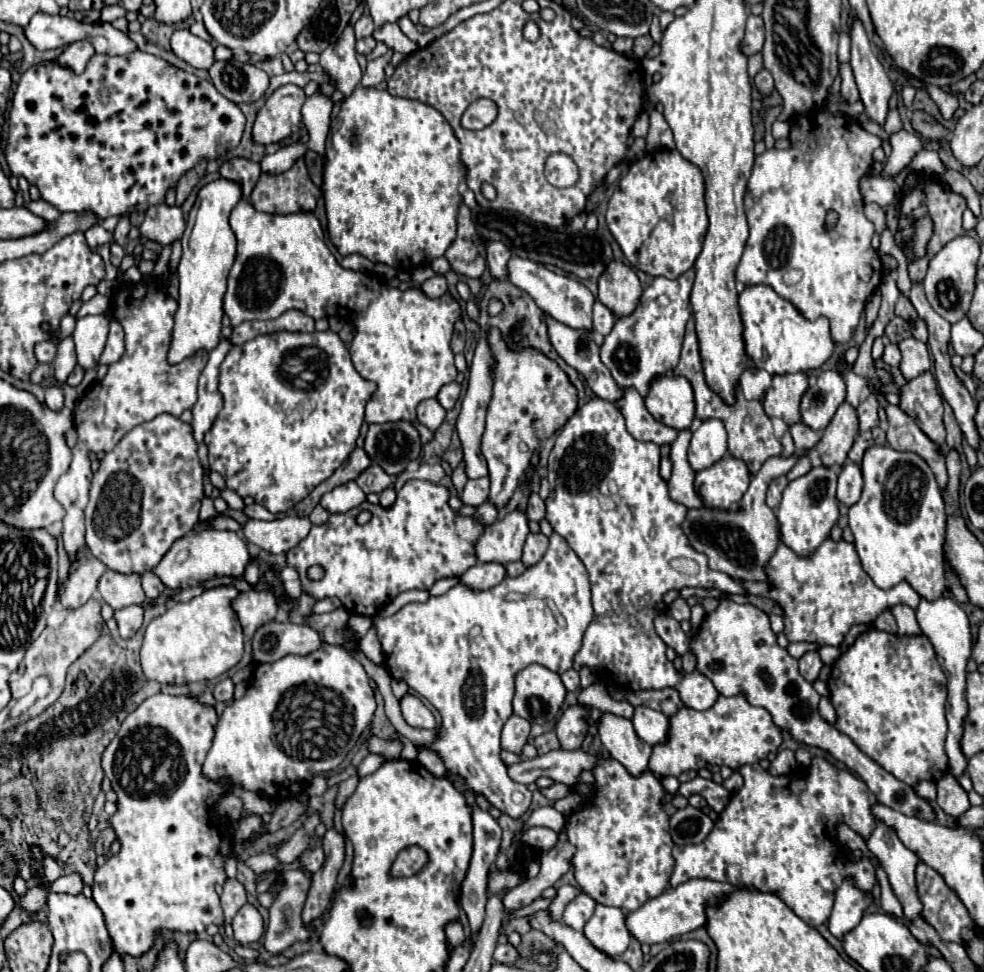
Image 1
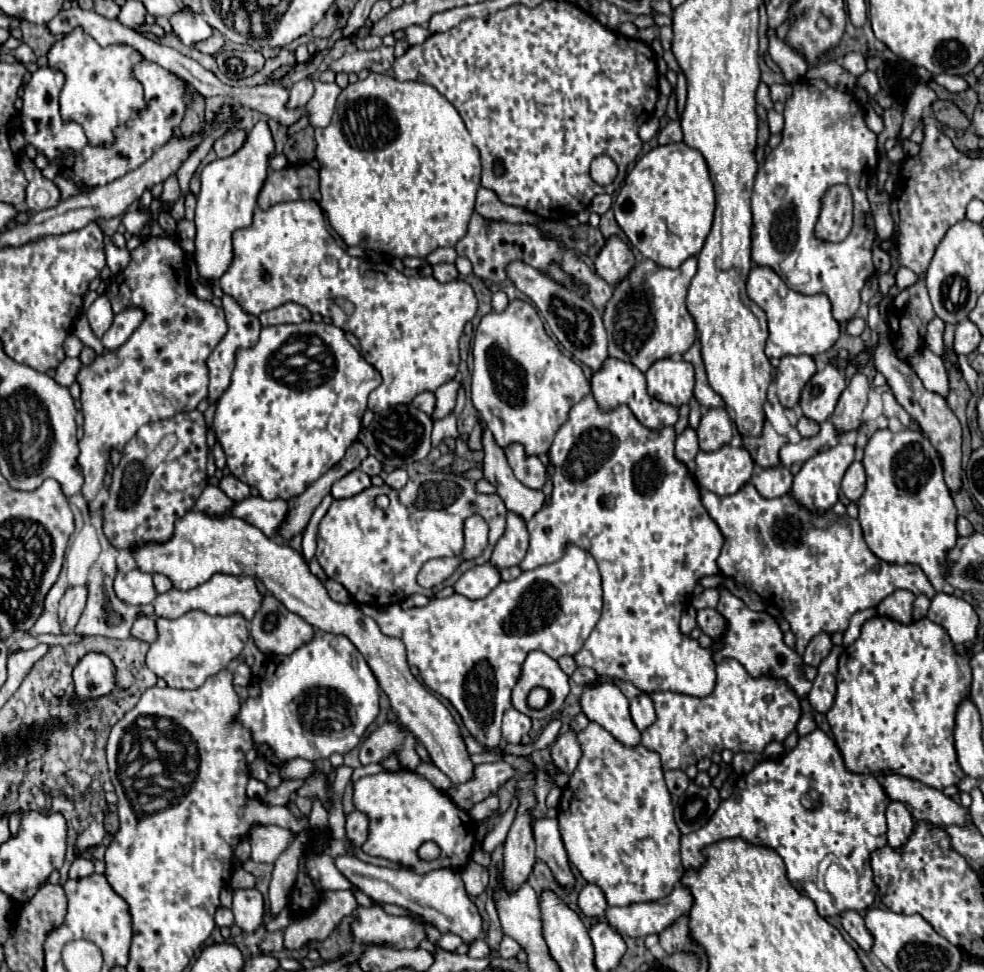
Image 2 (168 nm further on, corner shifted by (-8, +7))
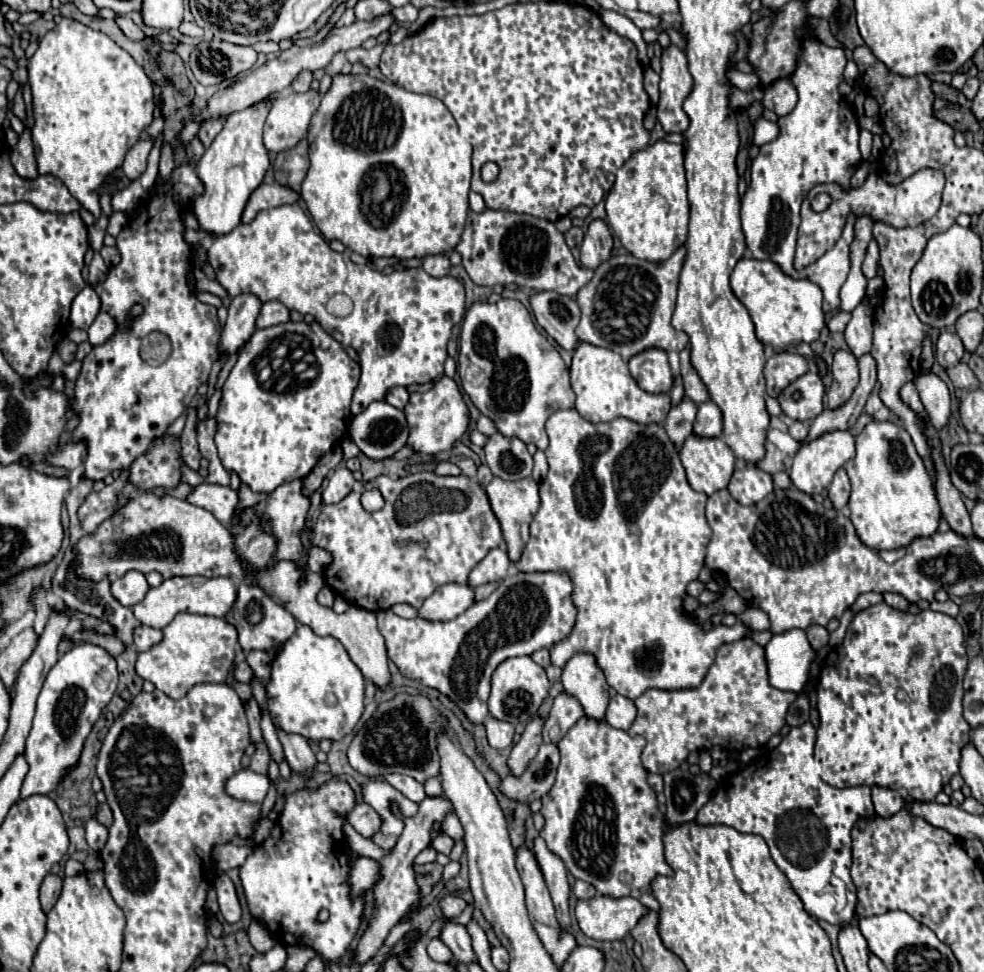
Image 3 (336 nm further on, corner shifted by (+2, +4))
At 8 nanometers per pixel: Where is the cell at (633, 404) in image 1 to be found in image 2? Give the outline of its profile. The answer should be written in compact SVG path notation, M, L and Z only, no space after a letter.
M607 358L603 362L603 366L599 370L593 372L591 376L591 392L593 392L593 398L599 406L599 410L603 412L609 412L621 404L627 404L631 408L631 412L637 416L637 420L651 428L651 430L659 430L659 428L665 428L665 426L673 426L677 422L677 408L671 406L671 404L665 404L665 402L659 402L655 400L653 396L647 394L647 386L645 386L645 376L643 372L633 366L631 362L623 362L619 358Z

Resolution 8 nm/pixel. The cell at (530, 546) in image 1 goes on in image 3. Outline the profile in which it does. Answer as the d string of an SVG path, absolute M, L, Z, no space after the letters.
M561 409L547 419L547 435L549 435L549 447L545 449L545 455L549 461L549 473L547 473L545 481L539 485L541 505L539 505L539 511L535 513L535 517L529 525L529 541L527 541L519 561L515 563L515 567L517 567L517 571L525 571L525 573L527 571L567 571L573 577L573 583L575 583L573 603L577 607L577 623L565 641L551 647L551 663L557 667L563 667L569 661L569 657L573 657L577 653L589 653L595 657L597 665L603 669L607 683L617 693L621 693L629 699L637 699L647 689L665 689L665 691L695 689L705 679L705 673L707 673L709 665L713 663L717 649L725 643L739 641L749 633L749 629L745 625L739 625L739 623L733 627L717 625L711 629L711 633L705 633L705 631L701 631L699 625L689 621L689 617L683 611L685 589L691 581L695 581L699 577L699 571L703 567L703 559L707 553L709 537L711 537L711 527L705 519L707 495L691 489L675 447L671 445L665 429L657 423L639 425L639 423L629 421L625 417L617 417L609 423L589 423L579 415L577 409Z

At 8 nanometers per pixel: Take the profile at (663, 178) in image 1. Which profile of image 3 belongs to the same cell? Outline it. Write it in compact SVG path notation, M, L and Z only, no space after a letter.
M657 141L637 153L631 155L631 159L625 161L625 165L617 171L617 179L607 193L605 199L607 209L607 225L613 231L613 235L619 237L621 245L635 255L637 259L645 261L665 261L687 241L689 233L689 199L687 199L687 179L685 179L685 167L683 167L683 145Z

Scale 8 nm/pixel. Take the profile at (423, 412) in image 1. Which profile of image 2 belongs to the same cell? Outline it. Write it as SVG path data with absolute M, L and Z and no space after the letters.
M421 392L421 394L417 394L413 398L413 406L423 410L425 414L431 414L431 410L435 408L435 396L433 396L433 392Z

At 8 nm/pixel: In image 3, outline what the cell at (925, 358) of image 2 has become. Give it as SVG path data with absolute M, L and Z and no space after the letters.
M921 373L917 375L917 379L913 381L919 397L927 409L927 415L931 419L931 423L937 429L943 429L943 425L947 423L949 415L951 415L951 399L949 399L949 389L947 385L935 375L935 373Z

